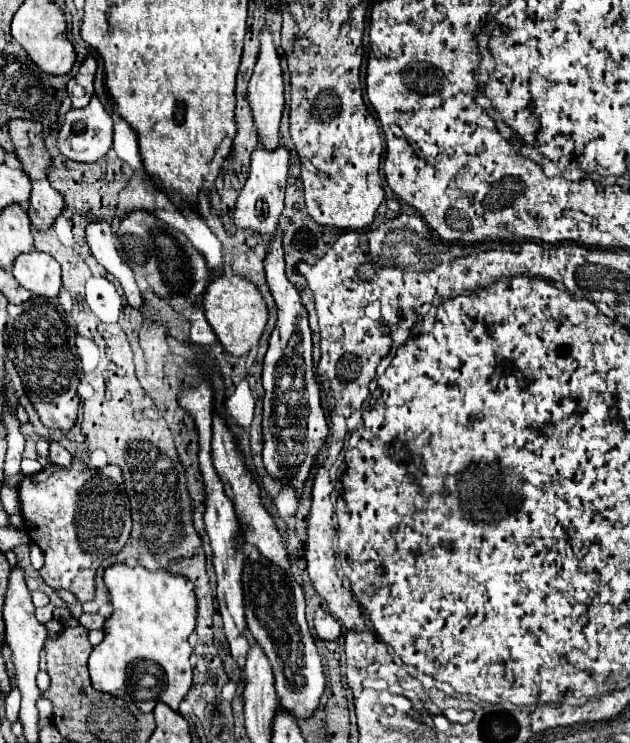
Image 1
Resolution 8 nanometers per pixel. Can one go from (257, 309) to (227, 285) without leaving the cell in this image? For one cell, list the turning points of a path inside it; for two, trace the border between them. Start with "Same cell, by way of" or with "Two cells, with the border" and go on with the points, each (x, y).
Same cell, by way of (253, 310)

